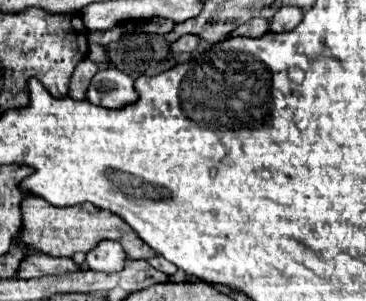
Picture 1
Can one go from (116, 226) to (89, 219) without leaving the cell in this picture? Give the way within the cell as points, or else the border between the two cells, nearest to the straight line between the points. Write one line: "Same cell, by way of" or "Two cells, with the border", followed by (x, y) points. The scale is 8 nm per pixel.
Same cell, by way of (102, 220)

